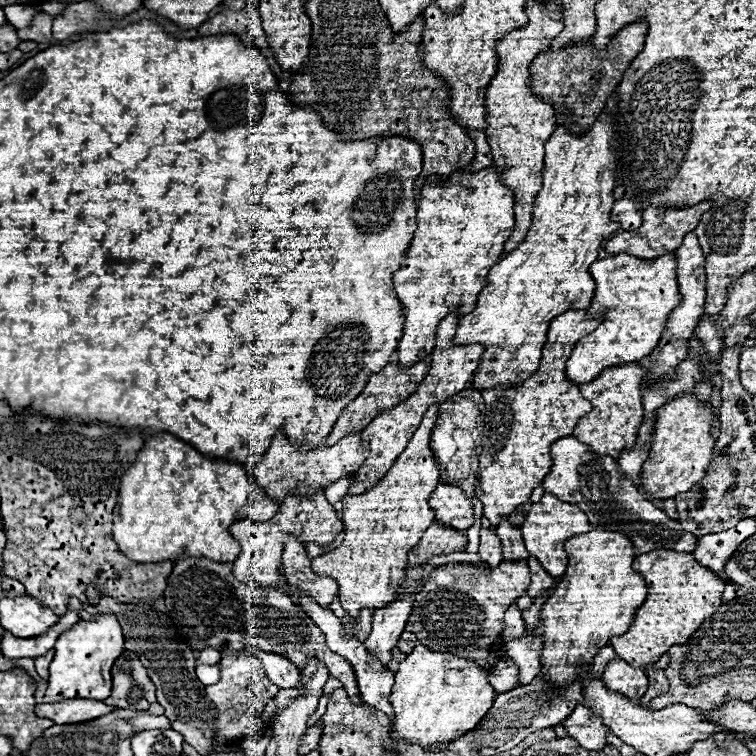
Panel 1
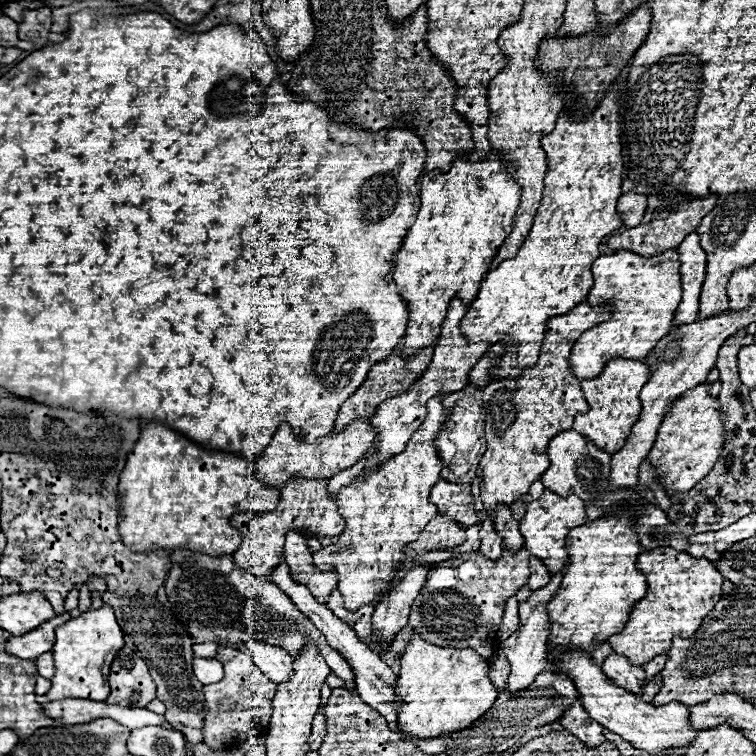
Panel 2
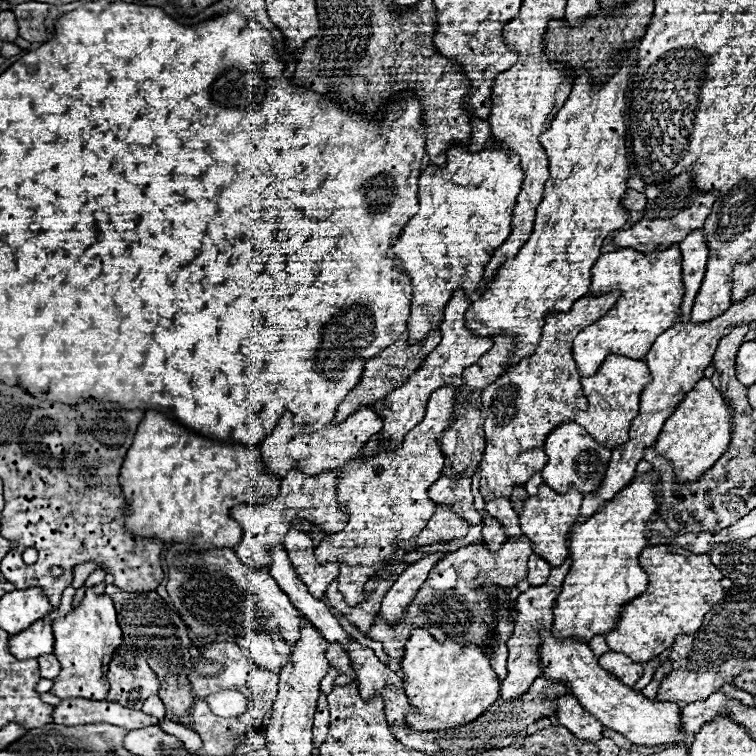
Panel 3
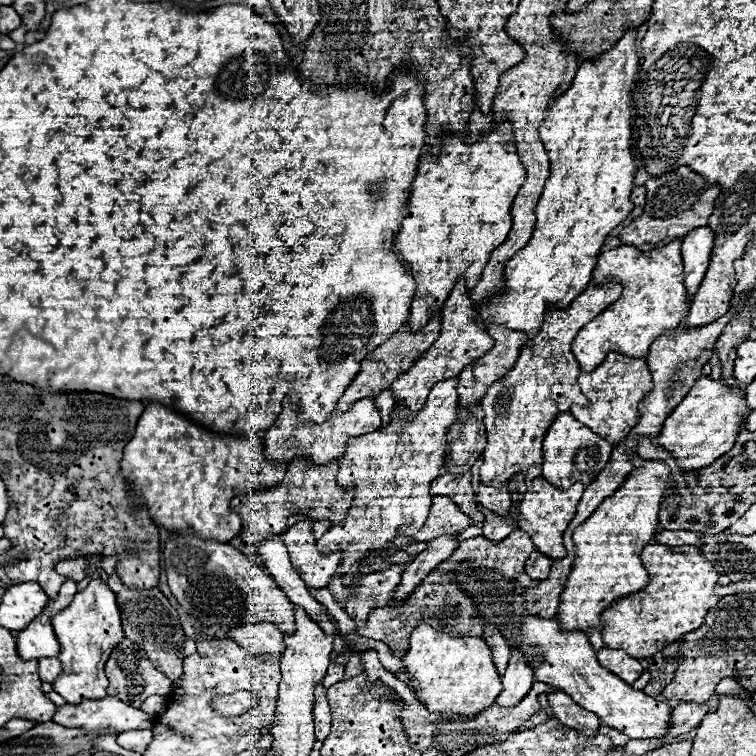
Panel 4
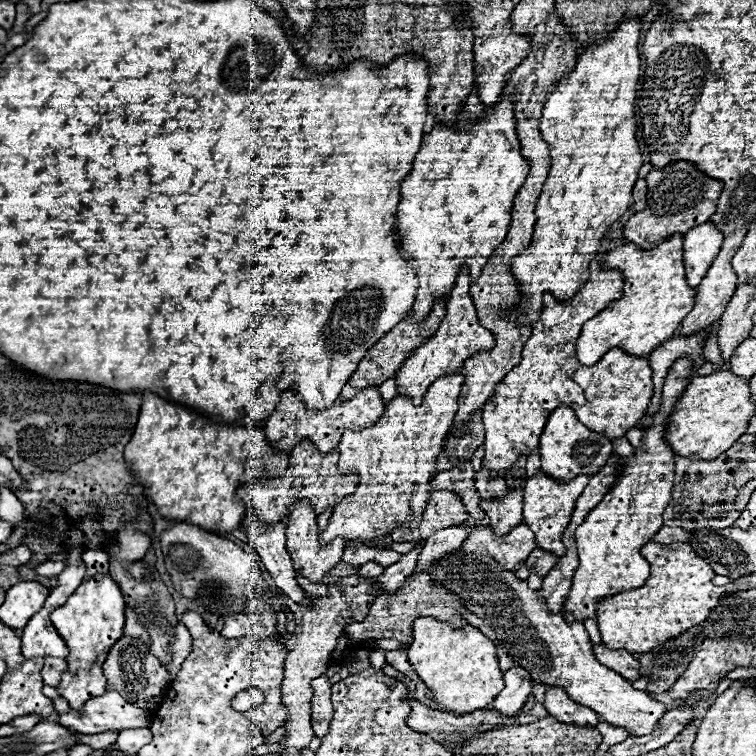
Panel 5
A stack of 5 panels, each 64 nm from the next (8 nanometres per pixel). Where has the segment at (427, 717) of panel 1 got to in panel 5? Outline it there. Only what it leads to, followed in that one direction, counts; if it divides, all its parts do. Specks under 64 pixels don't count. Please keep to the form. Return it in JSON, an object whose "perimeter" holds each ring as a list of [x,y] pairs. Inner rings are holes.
{"perimeter":[[[430,616],[418,618],[412,626],[408,662],[426,684],[432,700],[442,710],[456,714],[468,714],[488,708],[502,688],[502,670],[498,668],[496,646],[470,624],[462,630],[452,630],[446,622],[438,622]]]}

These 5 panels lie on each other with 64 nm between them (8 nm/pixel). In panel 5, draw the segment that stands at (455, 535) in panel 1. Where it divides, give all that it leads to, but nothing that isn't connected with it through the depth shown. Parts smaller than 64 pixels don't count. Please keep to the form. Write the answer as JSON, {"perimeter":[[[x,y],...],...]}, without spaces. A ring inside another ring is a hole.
{"perimeter":[[[438,490],[430,494],[430,502],[424,510],[422,524],[416,530],[408,530],[406,526],[400,526],[392,530],[390,538],[394,542],[416,542],[426,540],[432,532],[438,532],[440,528],[452,528],[452,524],[468,524],[470,516],[460,502],[460,498],[450,490]]]}

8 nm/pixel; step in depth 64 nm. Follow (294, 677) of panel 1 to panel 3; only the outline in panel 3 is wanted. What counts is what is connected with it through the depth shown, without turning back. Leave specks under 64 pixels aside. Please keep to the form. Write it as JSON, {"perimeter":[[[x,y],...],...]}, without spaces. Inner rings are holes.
{"perimeter":[[[250,632],[244,638],[238,638],[238,644],[246,656],[250,656],[260,668],[280,674],[282,666],[288,664],[290,646],[286,646],[276,634]]]}

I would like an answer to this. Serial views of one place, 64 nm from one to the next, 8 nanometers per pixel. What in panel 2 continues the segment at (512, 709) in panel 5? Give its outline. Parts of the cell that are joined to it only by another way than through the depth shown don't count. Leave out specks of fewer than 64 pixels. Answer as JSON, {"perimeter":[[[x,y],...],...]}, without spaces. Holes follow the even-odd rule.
{"perimeter":[[[564,570],[552,576],[552,582],[540,590],[534,590],[528,598],[528,602],[520,604],[520,628],[514,636],[510,636],[508,640],[502,642],[502,654],[508,658],[508,662],[512,664],[512,672],[508,678],[508,688],[506,692],[518,692],[528,688],[534,678],[546,668],[548,660],[546,660],[546,640],[548,640],[548,614],[546,614],[546,604],[550,602],[550,598],[556,594],[556,590],[560,588],[560,580],[564,576]]]}

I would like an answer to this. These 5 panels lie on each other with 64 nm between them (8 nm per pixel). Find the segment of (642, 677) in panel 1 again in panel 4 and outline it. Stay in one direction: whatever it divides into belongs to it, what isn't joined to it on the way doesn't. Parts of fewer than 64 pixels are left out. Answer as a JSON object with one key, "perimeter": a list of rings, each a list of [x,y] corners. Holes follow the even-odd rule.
{"perimeter":[[[598,650],[598,662],[600,666],[608,668],[610,672],[616,672],[616,676],[620,676],[624,682],[632,684],[634,680],[638,680],[642,676],[642,664],[634,658],[630,658],[624,650]]]}

